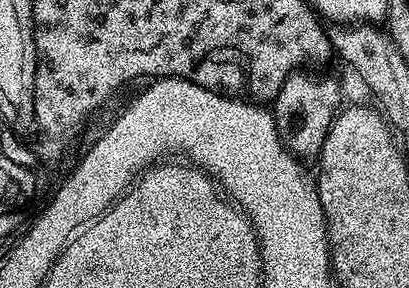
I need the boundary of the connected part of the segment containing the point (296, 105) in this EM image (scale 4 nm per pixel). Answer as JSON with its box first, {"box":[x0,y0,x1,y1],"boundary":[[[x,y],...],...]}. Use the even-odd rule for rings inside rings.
{"box":[272,70,342,158],"boundary":[[[299,70],[280,86],[276,98],[272,101],[274,120],[278,123],[278,133],[282,142],[299,158],[317,157],[324,146],[324,138],[335,116],[340,111],[342,88],[334,76],[313,76],[313,71]]]}

